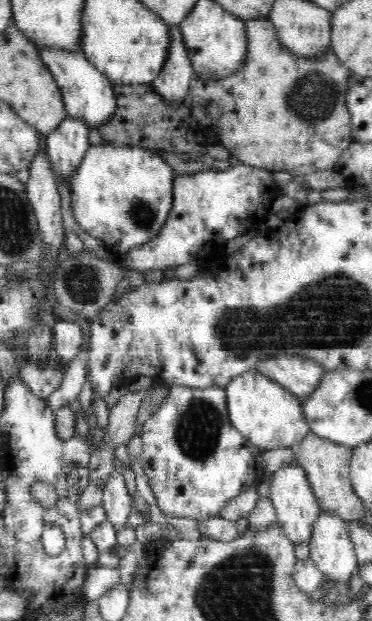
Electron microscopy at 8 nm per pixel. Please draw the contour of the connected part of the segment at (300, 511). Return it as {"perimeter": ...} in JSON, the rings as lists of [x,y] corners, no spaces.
{"perimeter":[[[298,461],[283,466],[273,472],[270,479],[270,497],[276,511],[276,523],[281,527],[284,534],[293,544],[297,542],[310,542],[314,532],[314,526],[323,510],[318,499],[313,494],[308,477]]]}

